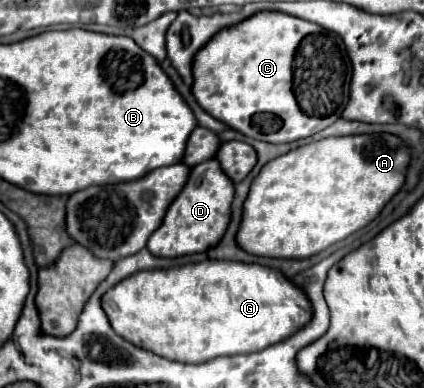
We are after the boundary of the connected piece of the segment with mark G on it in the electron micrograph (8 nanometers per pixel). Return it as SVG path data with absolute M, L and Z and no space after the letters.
M205 259L201 263L141 271L103 297L111 327L125 341L171 361L205 363L217 357L263 351L313 319L313 307L279 269L255 263Z

